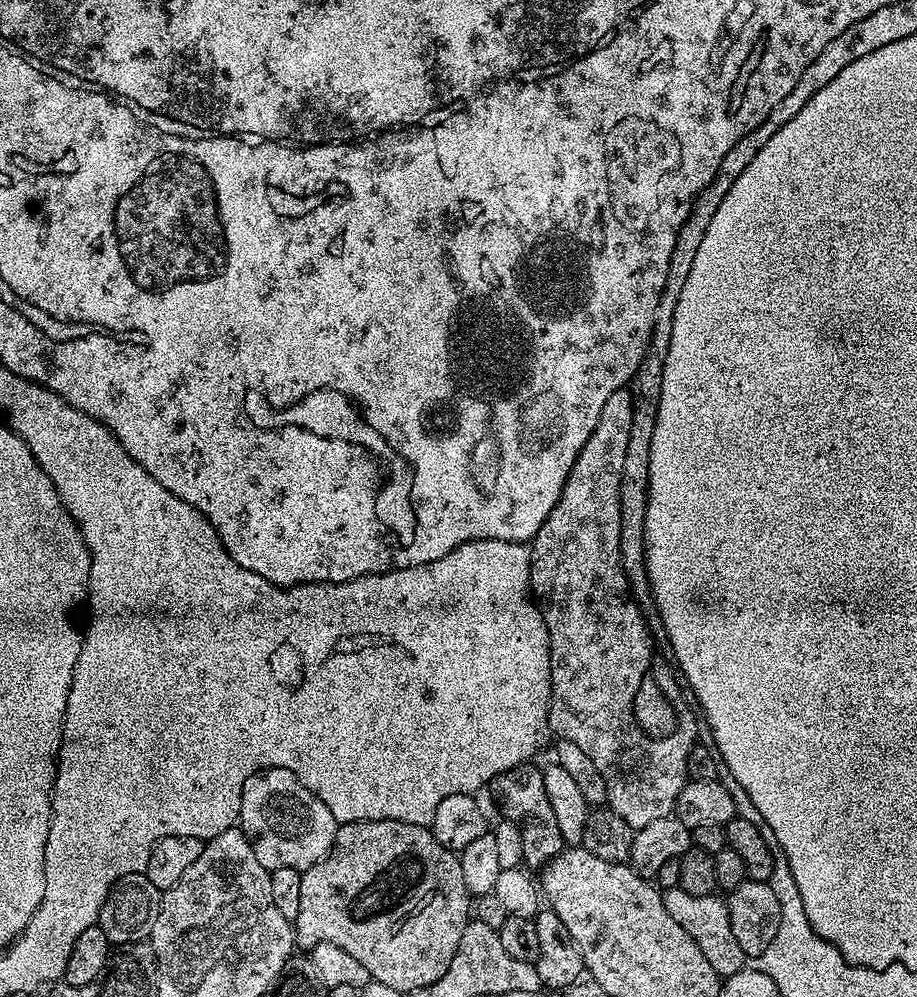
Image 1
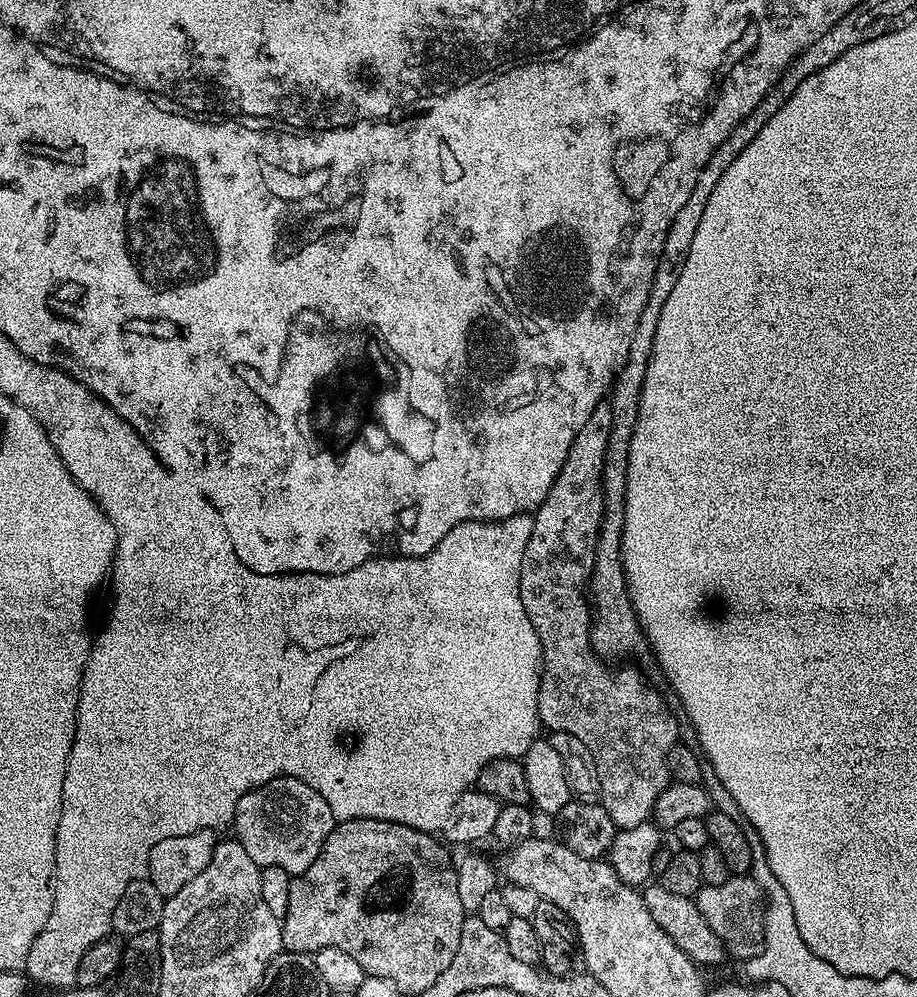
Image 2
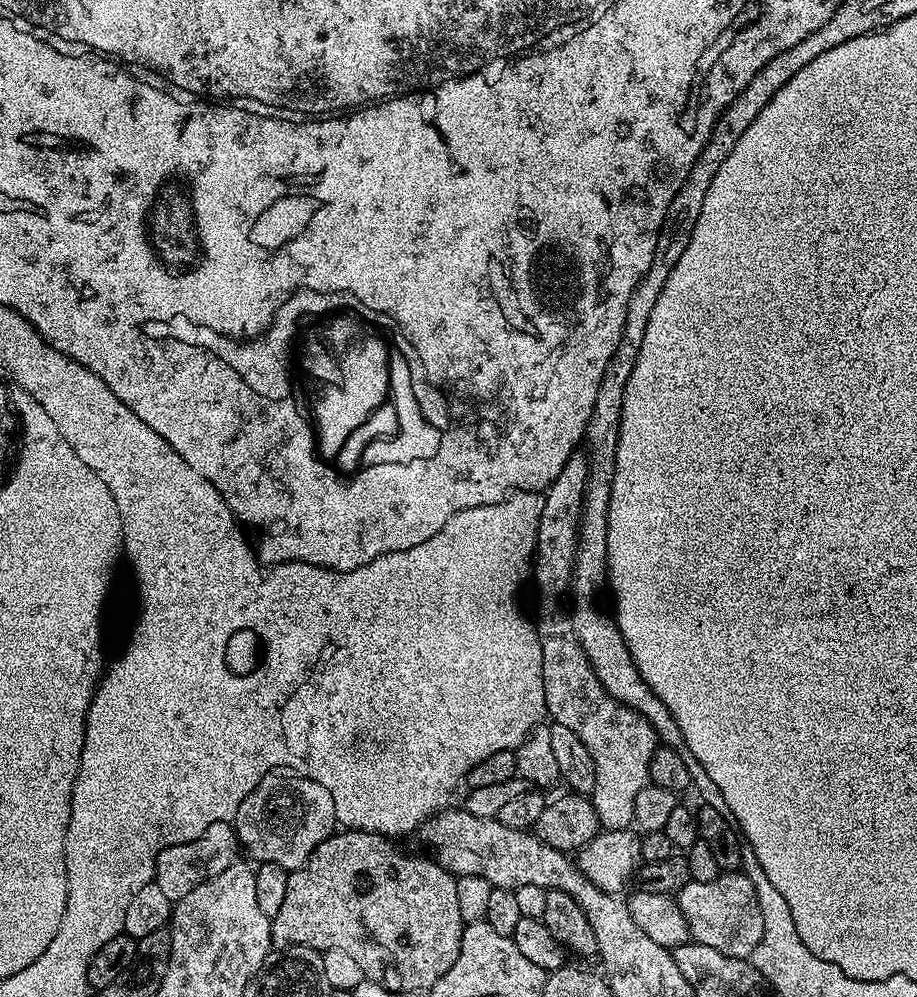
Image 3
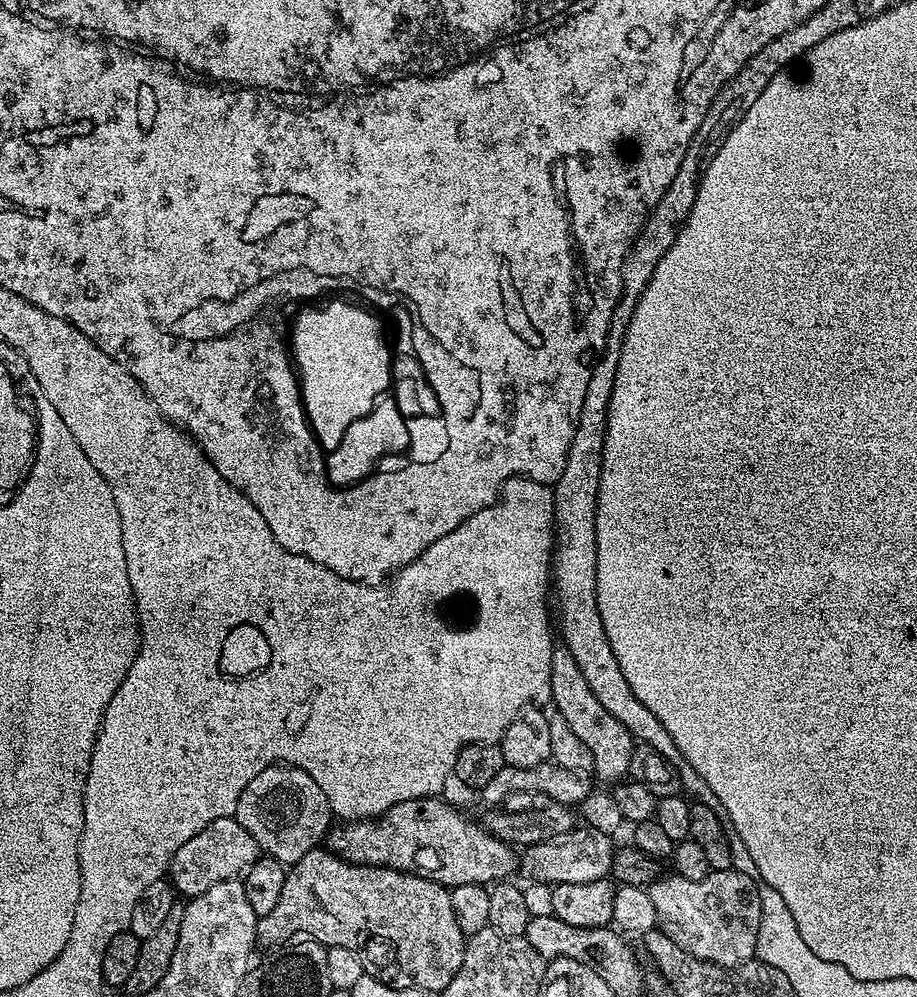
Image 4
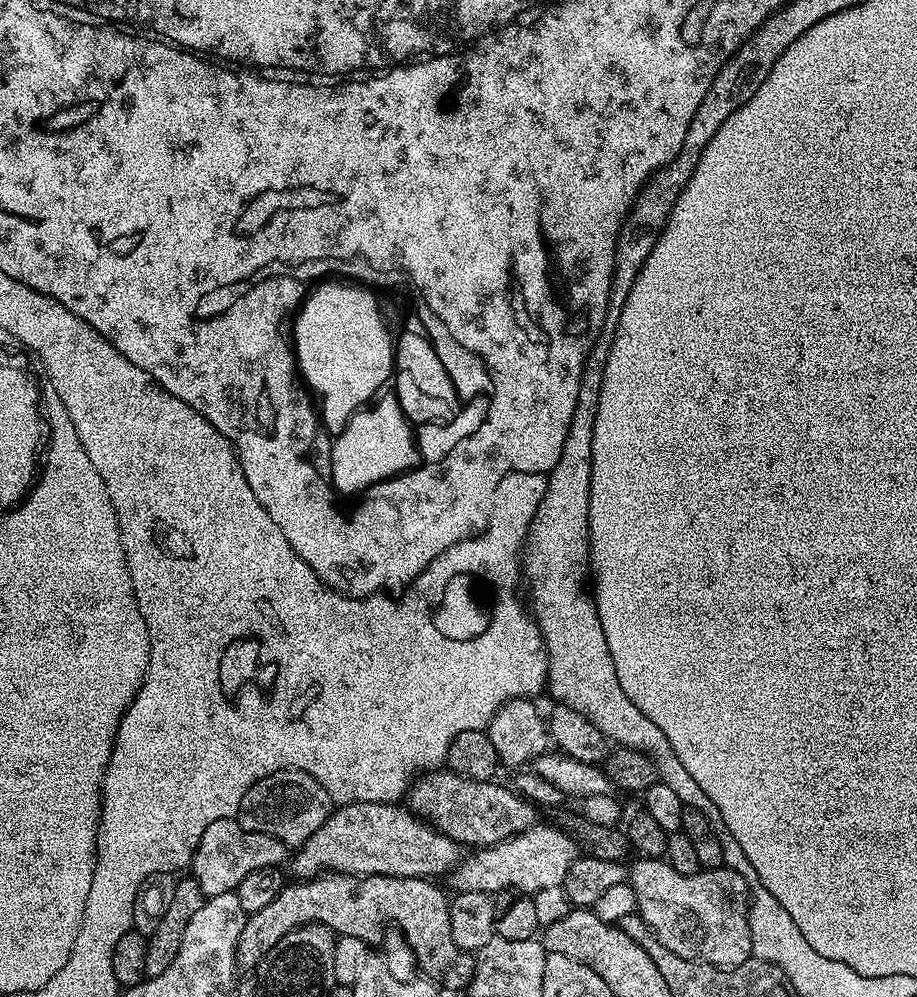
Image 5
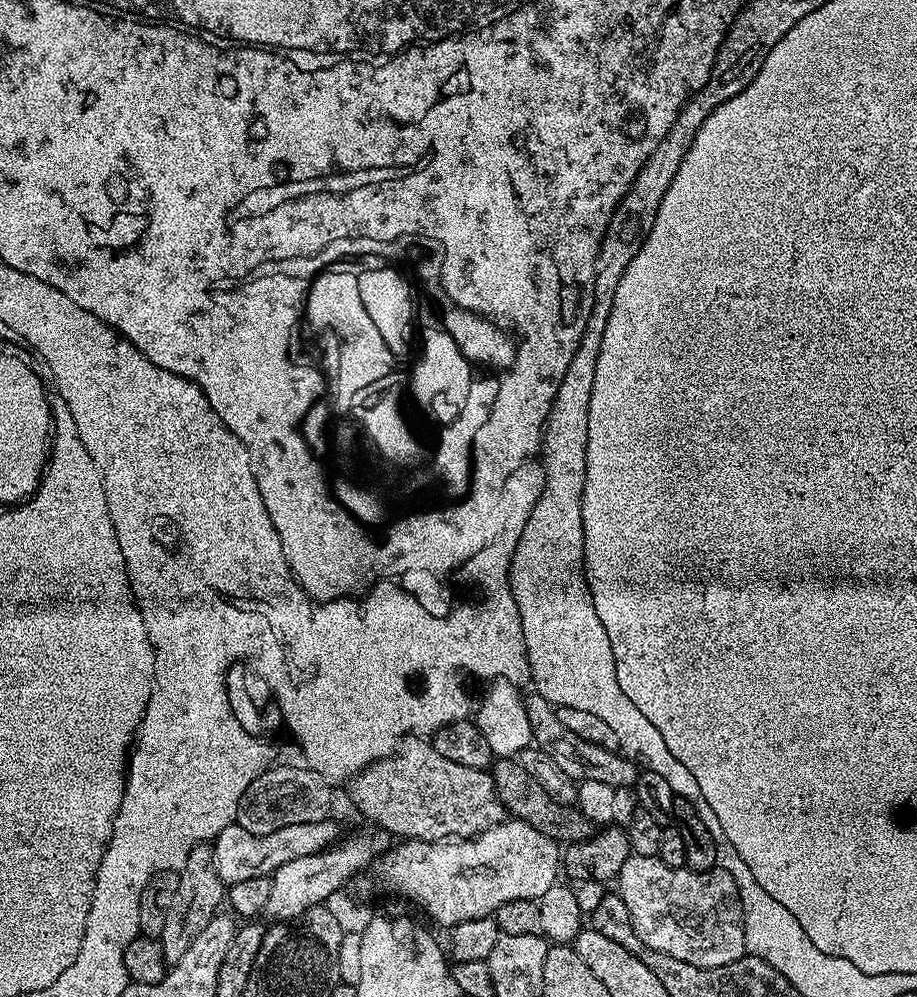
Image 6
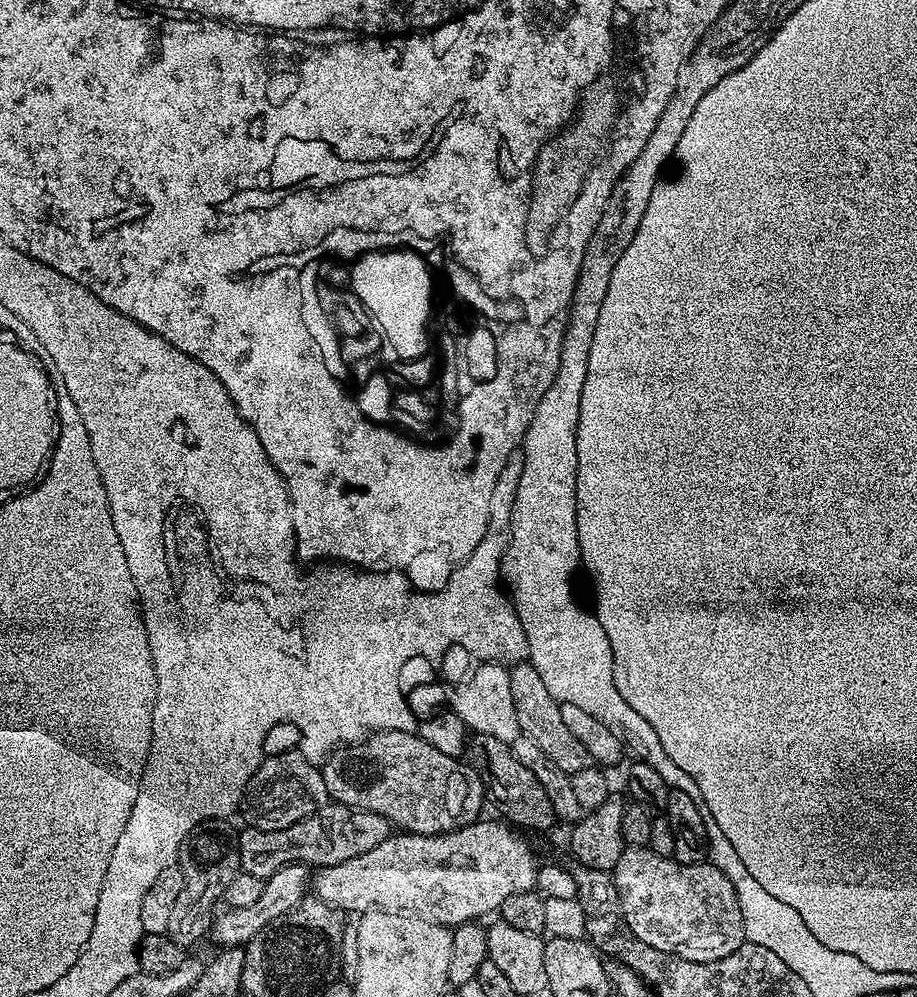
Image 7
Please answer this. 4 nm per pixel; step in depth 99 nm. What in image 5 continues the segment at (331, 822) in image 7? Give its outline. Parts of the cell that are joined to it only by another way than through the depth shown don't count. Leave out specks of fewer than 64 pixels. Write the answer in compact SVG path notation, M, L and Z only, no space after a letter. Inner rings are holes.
M215 820L206 826L202 838L198 842L196 852L192 856L190 876L198 882L205 897L235 892L238 882L246 878L254 870L263 868L280 868L289 859L289 845L278 842L278 838L270 838L270 834L247 832L240 821Z

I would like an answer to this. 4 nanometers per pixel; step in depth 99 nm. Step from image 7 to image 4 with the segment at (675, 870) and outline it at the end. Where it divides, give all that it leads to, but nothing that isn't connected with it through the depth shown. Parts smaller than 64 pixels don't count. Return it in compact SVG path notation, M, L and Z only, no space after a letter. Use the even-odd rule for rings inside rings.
M712 871L709 876L698 882L690 882L690 878L675 874L664 874L647 887L650 902L654 902L656 923L660 931L666 934L666 938L678 942L678 946L682 946L686 954L711 964L718 964L721 968L735 968L736 965L745 964L747 960L755 957L758 926L762 922L764 902L760 894L760 884L751 875L748 877L746 873L736 871Z

